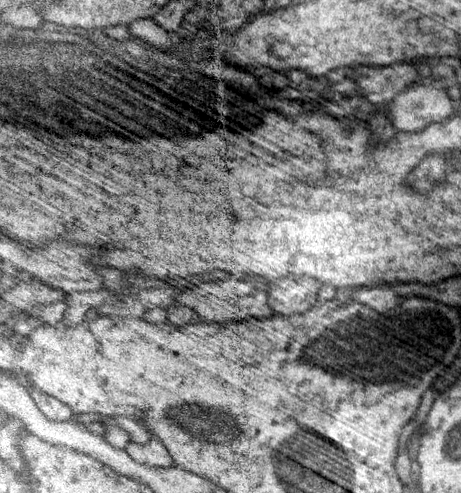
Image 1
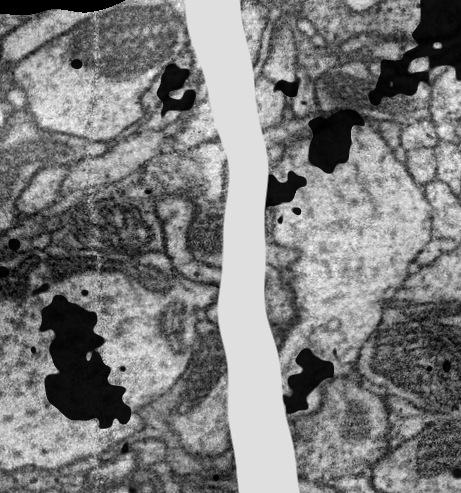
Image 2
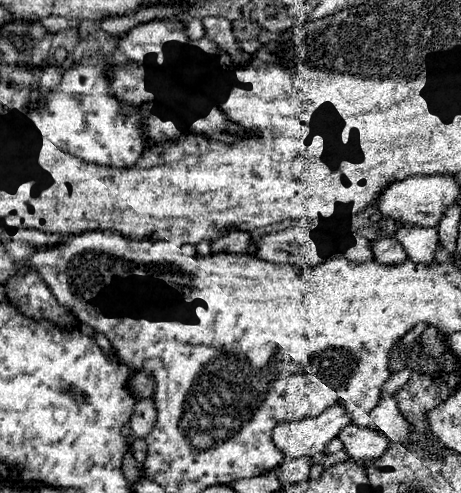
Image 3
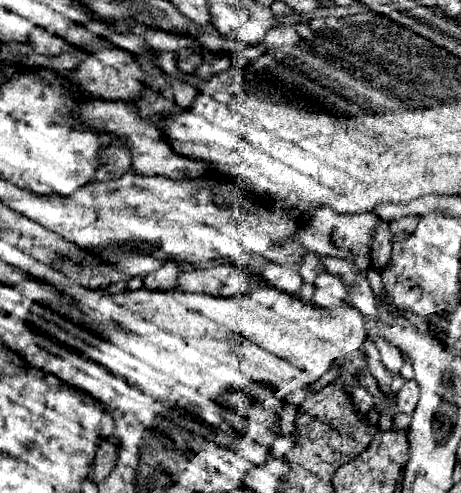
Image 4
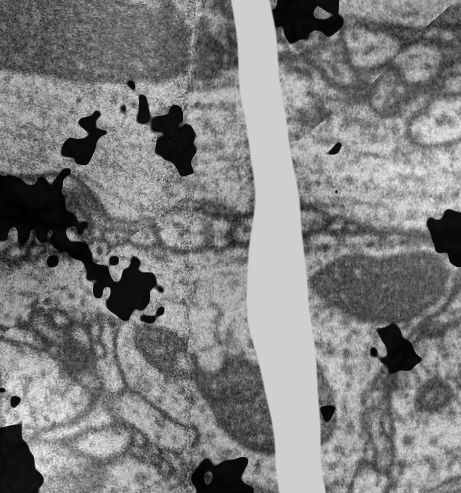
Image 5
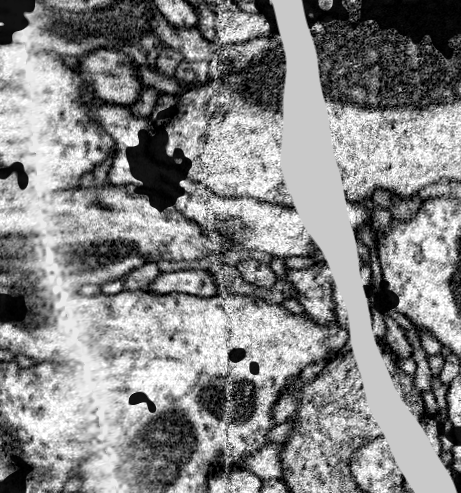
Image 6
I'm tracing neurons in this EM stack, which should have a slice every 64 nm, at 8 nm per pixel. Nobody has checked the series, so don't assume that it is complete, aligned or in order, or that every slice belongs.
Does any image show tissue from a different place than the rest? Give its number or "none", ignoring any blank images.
2

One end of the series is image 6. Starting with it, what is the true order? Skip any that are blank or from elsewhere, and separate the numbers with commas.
6, 4, 3, 5, 1

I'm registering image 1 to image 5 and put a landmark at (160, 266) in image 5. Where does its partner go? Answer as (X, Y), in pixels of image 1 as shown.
(207, 339)

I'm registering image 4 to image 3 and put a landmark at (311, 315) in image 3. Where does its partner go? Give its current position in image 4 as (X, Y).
(243, 351)

